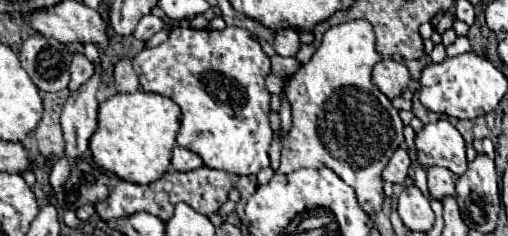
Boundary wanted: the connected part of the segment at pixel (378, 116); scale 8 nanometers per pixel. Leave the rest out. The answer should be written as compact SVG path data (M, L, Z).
M352 20L352 22L342 22L338 26L328 28L312 60L300 66L298 72L292 74L288 80L288 100L292 106L292 130L284 140L282 164L278 168L284 174L290 174L300 168L334 170L356 192L358 204L368 216L374 216L376 212L382 210L382 200L384 200L382 170L388 164L392 152L404 142L402 120L398 116L398 110L370 80L372 68L378 60L382 60L382 56L374 48L374 32L370 22Z

